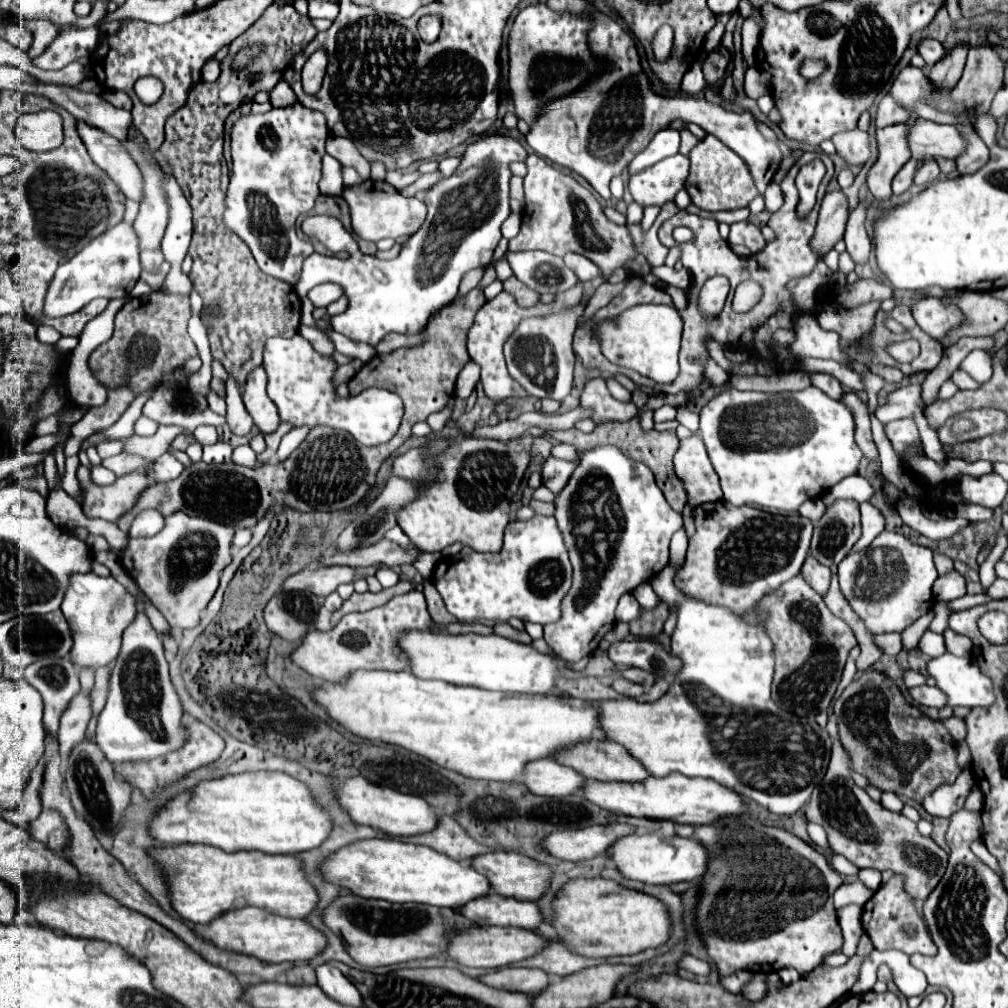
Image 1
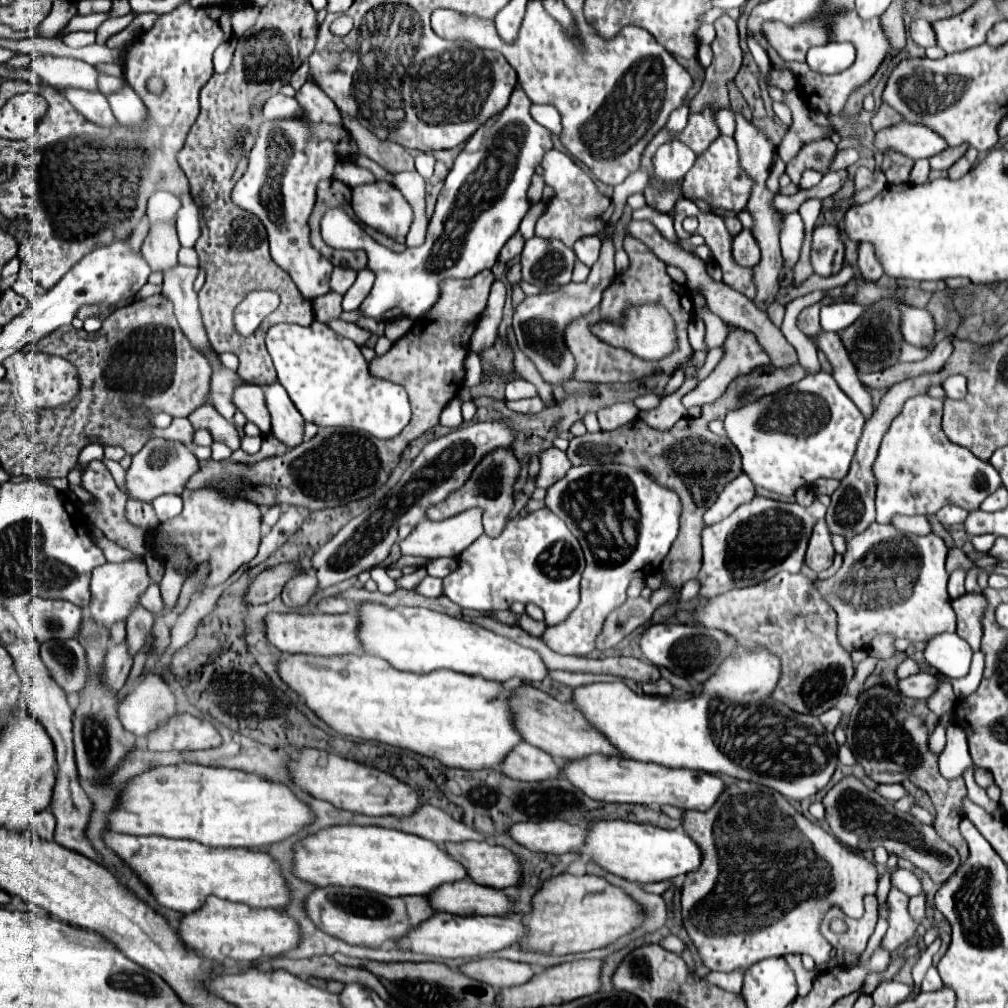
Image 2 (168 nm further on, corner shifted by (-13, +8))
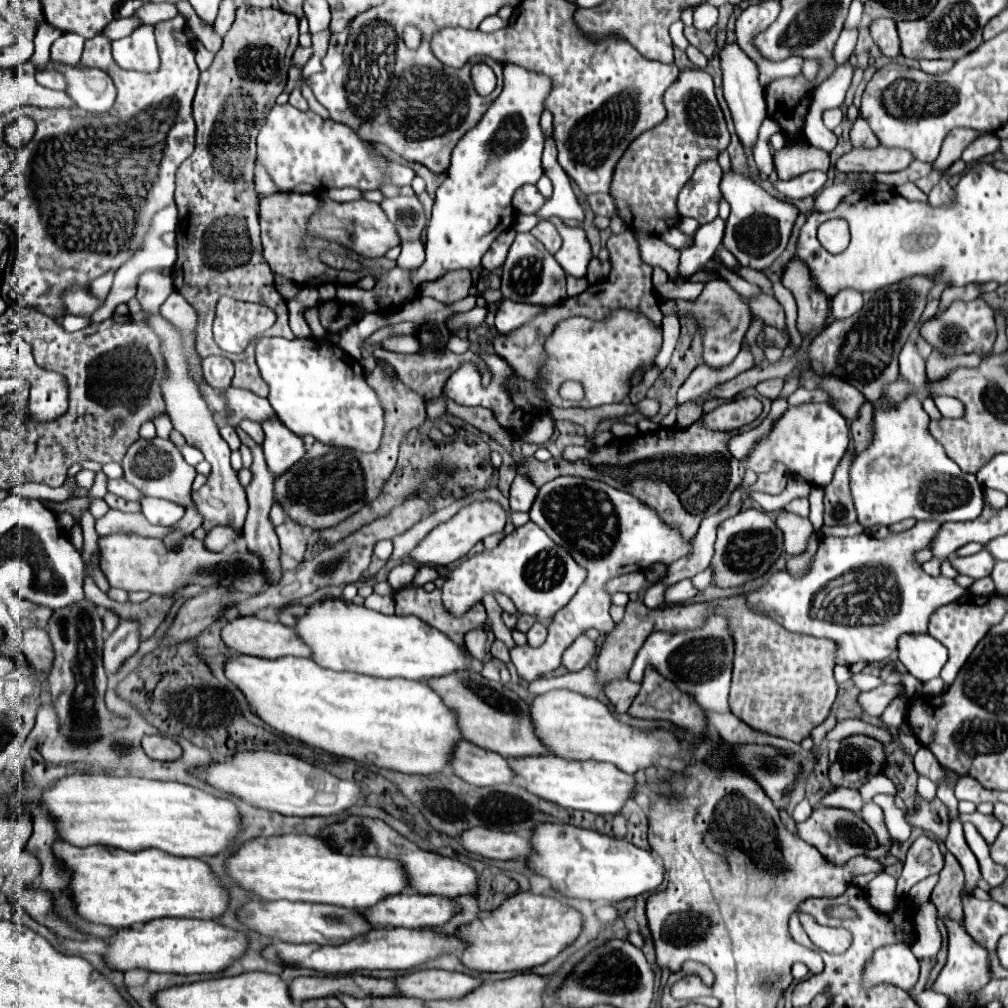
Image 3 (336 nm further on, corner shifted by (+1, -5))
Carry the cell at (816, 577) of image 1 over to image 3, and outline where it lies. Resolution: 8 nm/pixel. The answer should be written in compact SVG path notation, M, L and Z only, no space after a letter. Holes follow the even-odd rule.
M780 511L778 513L776 525L784 533L786 553L792 553L792 555L802 553L806 549L806 541L808 541L808 537L814 531L810 519L804 519L804 517L788 513L788 511Z

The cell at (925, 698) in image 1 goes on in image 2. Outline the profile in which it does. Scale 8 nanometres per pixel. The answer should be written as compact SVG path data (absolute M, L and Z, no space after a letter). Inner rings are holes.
M920 672L920 674L908 676L898 682L898 690L908 698L926 700L936 692L936 688L938 688L938 680L936 680L936 676L932 676L928 672Z

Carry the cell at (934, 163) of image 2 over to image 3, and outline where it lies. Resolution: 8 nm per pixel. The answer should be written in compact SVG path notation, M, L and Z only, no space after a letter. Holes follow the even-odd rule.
M952 129L952 133L948 133L948 137L944 139L938 159L934 161L934 169L946 171L956 159L960 159L962 151L980 135L982 133L976 133L976 129Z

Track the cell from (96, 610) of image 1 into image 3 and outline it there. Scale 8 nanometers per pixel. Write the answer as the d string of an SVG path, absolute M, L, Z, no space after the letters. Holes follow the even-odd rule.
M120 531L100 537L100 553L100 567L108 577L108 583L124 591L148 591L152 595L170 597L192 585L198 585L204 591L214 585L224 587L230 593L242 593L250 597L268 587L268 581L264 581L264 571L260 569L260 561L256 561L248 549L214 553L208 551L204 541L196 539L194 535L182 537L172 551L162 539Z

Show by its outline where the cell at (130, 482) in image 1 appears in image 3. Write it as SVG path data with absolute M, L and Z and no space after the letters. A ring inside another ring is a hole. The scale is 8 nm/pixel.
M154 437L152 441L138 439L128 449L128 453L124 455L122 467L124 467L124 479L130 481L132 485L136 485L144 495L170 499L170 501L176 501L176 503L184 505L186 509L190 509L190 516L187 516L187 522L178 522L174 526L173 532L163 539L168 547L176 547L176 543L184 535L190 535L202 525L200 511L196 509L196 505L192 505L192 497L190 497L190 487L192 487L192 481L196 477L196 469L184 461L180 449L170 439L160 439L160 437Z

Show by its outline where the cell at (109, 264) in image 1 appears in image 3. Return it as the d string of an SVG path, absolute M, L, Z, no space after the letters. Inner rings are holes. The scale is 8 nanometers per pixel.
M76 285L70 287L66 297L64 297L64 305L66 305L66 315L74 313L74 315L92 315L102 301L90 297L88 293L88 285Z

